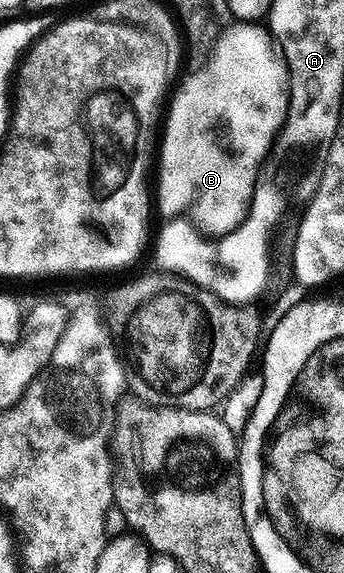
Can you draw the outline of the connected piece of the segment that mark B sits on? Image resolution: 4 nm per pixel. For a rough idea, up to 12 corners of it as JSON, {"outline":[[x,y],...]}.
{"outline":[[237,24],[176,89],[154,205],[240,226],[288,117],[272,34]]}

